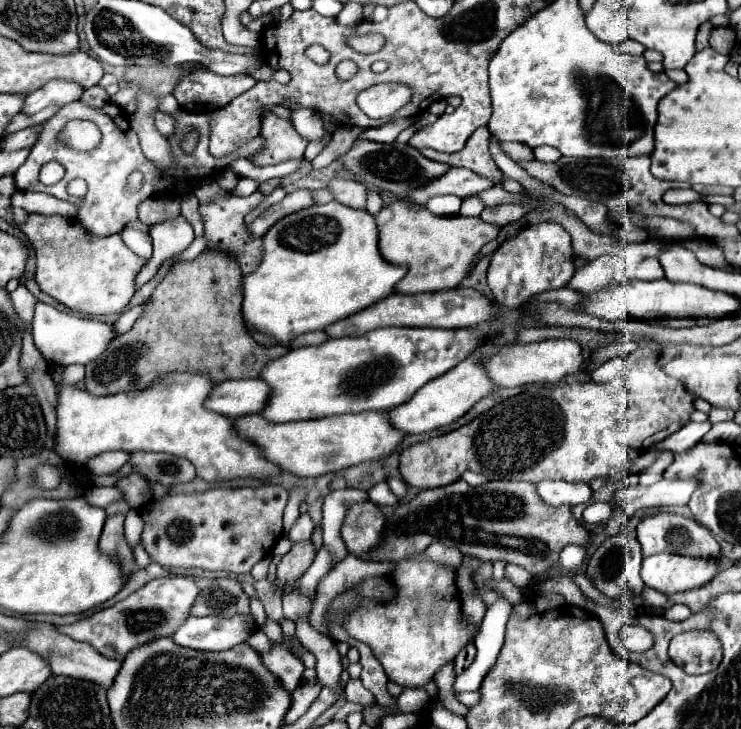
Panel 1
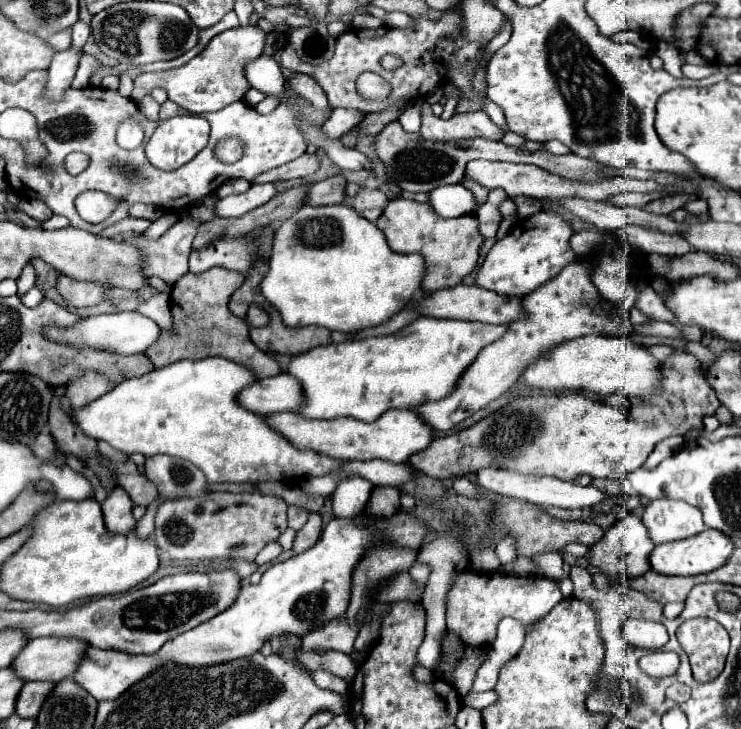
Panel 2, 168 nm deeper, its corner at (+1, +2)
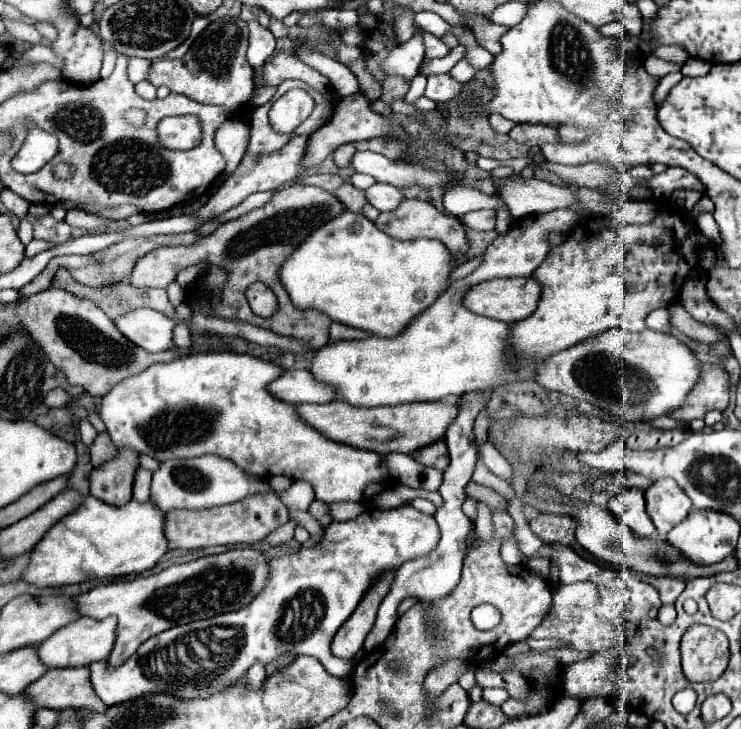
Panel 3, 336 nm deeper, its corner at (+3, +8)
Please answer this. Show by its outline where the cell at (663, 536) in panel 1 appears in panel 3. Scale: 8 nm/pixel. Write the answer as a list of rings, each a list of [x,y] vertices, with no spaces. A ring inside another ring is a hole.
[[[657,480],[645,490],[647,514],[653,520],[657,534],[667,536],[667,532],[677,526],[689,510],[693,508],[691,500],[677,486],[675,480]]]

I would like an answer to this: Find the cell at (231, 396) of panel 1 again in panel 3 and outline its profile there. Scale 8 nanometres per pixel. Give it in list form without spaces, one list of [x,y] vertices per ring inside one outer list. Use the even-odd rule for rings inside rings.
[[[285,370],[285,374],[271,384],[271,392],[291,404],[325,404],[335,398],[335,388],[315,380],[309,370]]]

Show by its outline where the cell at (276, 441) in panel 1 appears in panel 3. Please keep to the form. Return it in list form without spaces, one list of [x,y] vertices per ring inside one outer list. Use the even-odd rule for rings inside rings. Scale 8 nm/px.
[[[327,402],[327,404],[299,404],[299,414],[327,438],[357,446],[363,450],[375,450],[379,454],[403,452],[411,454],[417,448],[425,448],[441,440],[449,424],[457,416],[457,404],[449,402],[417,402],[417,404],[399,404],[399,406],[375,406],[359,408],[347,402]]]

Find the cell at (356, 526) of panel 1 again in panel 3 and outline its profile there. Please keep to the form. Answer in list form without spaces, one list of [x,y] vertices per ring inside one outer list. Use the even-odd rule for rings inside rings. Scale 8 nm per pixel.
[[[387,572],[383,574],[373,586],[371,590],[365,594],[365,598],[359,602],[357,610],[351,614],[351,618],[337,630],[333,642],[331,642],[331,654],[343,660],[351,660],[365,642],[365,636],[369,634],[369,630],[375,624],[375,616],[377,616],[377,608],[381,604],[381,600],[387,596],[389,586],[393,582],[395,572]]]

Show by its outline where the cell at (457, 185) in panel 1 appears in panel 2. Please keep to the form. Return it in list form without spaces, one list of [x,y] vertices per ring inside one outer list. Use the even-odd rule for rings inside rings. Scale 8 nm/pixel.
[[[471,160],[467,164],[465,170],[465,178],[473,180],[489,190],[493,188],[503,188],[509,198],[515,198],[517,194],[525,194],[525,196],[533,196],[539,200],[563,200],[563,198],[589,198],[589,200],[605,200],[611,198],[615,194],[621,192],[653,192],[653,190],[673,190],[679,192],[673,186],[661,186],[655,180],[631,180],[631,178],[623,178],[623,176],[615,176],[615,178],[607,178],[603,182],[595,182],[595,184],[579,184],[579,182],[567,182],[567,178],[559,178],[555,174],[547,174],[545,170],[539,170],[537,166],[531,164],[511,164],[511,162],[489,162],[489,160]]]

